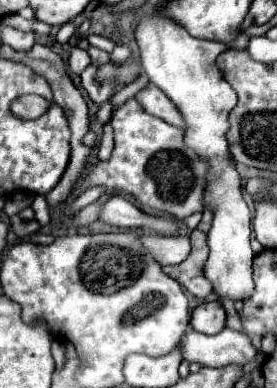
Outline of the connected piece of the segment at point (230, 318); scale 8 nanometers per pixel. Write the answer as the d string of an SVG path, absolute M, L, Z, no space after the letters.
M223 299L223 301L221 301L221 305L223 305L223 307L225 307L225 311L227 311L227 327L231 327L231 329L235 329L235 331L243 333L241 317L237 315L237 311L235 311L235 307L233 307L233 301Z

